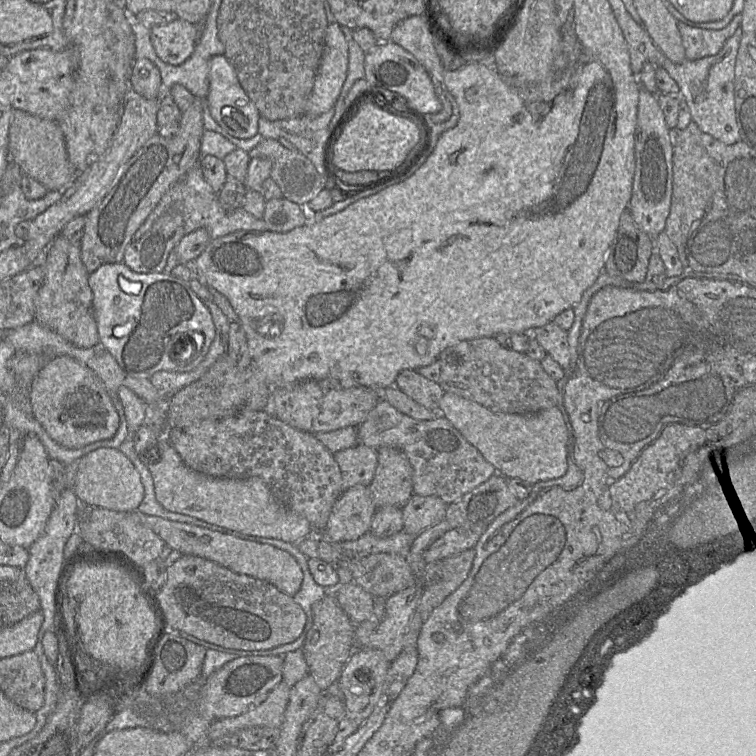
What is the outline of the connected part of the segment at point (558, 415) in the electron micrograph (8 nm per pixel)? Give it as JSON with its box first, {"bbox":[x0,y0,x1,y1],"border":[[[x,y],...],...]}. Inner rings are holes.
{"bbox":[438,392,568,484],"border":[[[444,392],[438,414],[450,423],[491,463],[497,472],[506,478],[519,478],[530,484],[562,477],[568,469],[567,442],[568,431],[562,412],[557,406],[533,414],[512,414],[493,412],[472,400],[451,392]]]}

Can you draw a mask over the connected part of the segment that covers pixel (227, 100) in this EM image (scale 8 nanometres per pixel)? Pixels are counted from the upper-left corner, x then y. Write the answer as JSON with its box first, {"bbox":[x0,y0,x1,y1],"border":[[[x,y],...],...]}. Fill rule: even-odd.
{"bbox":[206,55,260,139],"border":[[[217,55],[210,60],[209,93],[206,101],[214,120],[231,136],[250,139],[258,133],[260,113],[242,88],[235,69],[225,55]]]}

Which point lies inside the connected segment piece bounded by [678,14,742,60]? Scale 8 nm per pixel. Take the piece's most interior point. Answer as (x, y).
(698, 43)

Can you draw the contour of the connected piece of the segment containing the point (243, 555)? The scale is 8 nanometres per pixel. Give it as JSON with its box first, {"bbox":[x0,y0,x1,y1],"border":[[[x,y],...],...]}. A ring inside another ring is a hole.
{"bbox":[138,511,303,597],"border":[[[138,511],[140,521],[157,534],[165,544],[183,555],[193,555],[211,560],[230,570],[271,583],[281,592],[293,597],[301,588],[303,571],[297,560],[288,552],[268,544],[243,540],[207,528],[171,521]]]}

